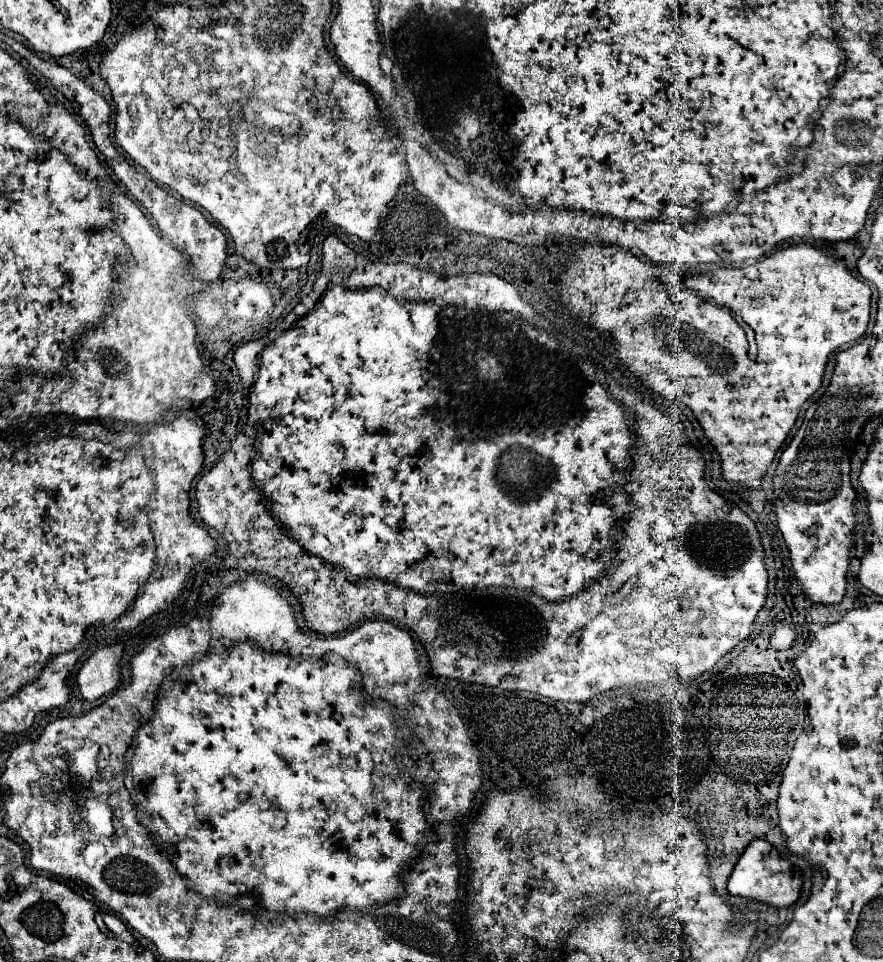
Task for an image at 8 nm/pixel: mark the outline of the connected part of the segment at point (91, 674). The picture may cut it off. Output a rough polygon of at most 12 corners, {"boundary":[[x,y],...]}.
{"boundary":[[122,645],[86,659],[76,677],[86,701],[120,685]]}

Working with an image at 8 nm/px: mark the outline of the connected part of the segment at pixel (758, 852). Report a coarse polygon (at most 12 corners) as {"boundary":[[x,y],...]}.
{"boundary":[[764,839],[740,855],[730,895],[790,907],[802,875]]}

